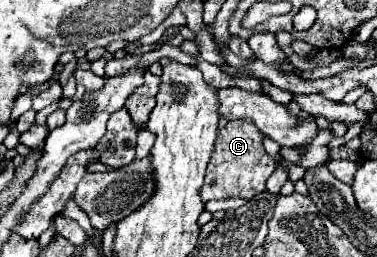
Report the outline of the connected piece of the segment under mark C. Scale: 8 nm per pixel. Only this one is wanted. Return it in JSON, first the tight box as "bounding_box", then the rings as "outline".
{"bounding_box":[200,122,274,202],"outline":[[[228,122],[216,136],[216,150],[208,162],[206,180],[200,188],[200,196],[204,202],[220,200],[220,198],[234,198],[240,196],[244,200],[254,198],[266,188],[266,180],[272,174],[274,158],[262,146],[262,134],[252,126],[252,122]]]}

